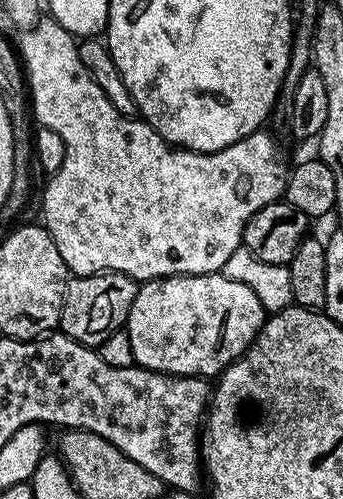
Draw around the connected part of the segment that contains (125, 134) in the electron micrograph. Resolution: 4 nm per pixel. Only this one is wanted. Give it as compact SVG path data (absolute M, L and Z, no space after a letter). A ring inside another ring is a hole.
M43 18L39 20L36 27L23 31L19 36L22 37L16 40L16 48L20 53L21 63L24 65L25 79L28 81L28 96L32 101L33 119L41 127L60 134L66 151L63 165L60 166L58 172L49 177L50 185L42 196L43 218L41 219L49 230L51 238L56 242L56 250L60 250L60 258L64 258L67 269L74 276L95 276L98 272L119 272L139 282L165 276L221 273L233 252L243 247L242 235L248 218L252 218L252 214L256 214L256 210L260 210L265 204L272 204L283 199L286 191L288 163L286 164L285 158L282 157L281 146L266 133L266 130L259 130L248 134L240 142L215 152L188 152L184 148L171 147L151 124L147 124L141 118L120 115L116 106L108 102L104 90L96 86L92 74L88 74L88 70L84 70L84 62L80 62L78 40L71 32L64 30L64 26L60 26L52 18Z

